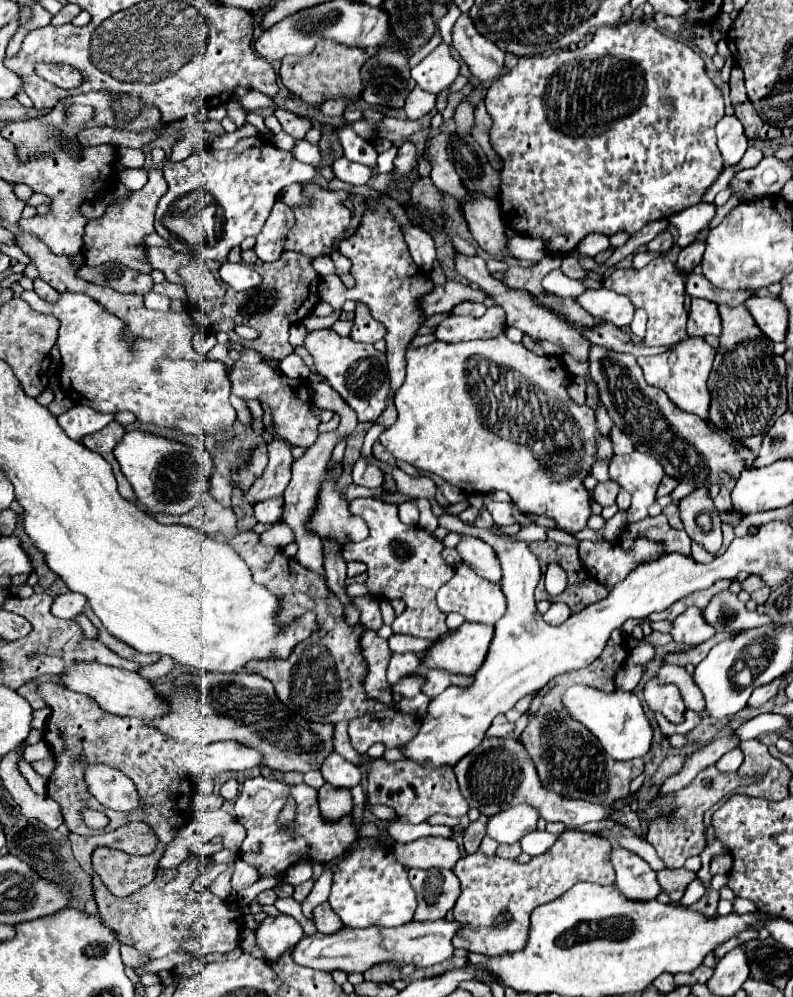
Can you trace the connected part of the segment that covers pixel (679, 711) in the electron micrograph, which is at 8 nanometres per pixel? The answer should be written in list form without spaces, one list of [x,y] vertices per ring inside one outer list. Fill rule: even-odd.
[[[647,681],[643,693],[645,693],[645,701],[651,711],[663,713],[673,723],[683,721],[685,705],[683,705],[683,699],[681,699],[677,685],[673,685],[673,683],[659,685],[657,681]]]

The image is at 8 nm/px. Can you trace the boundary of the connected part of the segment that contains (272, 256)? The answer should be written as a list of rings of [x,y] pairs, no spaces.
[[[277,199],[261,233],[257,235],[257,243],[253,247],[261,261],[277,261],[279,259],[285,237],[293,225],[293,221],[295,219],[293,219],[291,209]]]

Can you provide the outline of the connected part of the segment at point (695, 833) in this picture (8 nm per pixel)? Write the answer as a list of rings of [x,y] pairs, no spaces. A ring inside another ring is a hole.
[[[715,765],[703,769],[687,787],[683,787],[681,791],[667,795],[667,797],[655,797],[651,807],[645,813],[645,819],[649,821],[649,831],[647,831],[647,841],[655,847],[659,859],[675,869],[675,867],[683,867],[685,859],[691,855],[699,855],[703,845],[705,845],[705,837],[703,837],[703,813],[713,807],[719,799],[723,799],[725,795],[733,793],[739,785],[745,785],[745,781],[741,777],[737,777],[737,773],[721,773],[717,771]]]

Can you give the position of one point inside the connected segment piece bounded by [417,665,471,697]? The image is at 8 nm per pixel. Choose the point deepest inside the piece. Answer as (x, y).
(437, 681)

